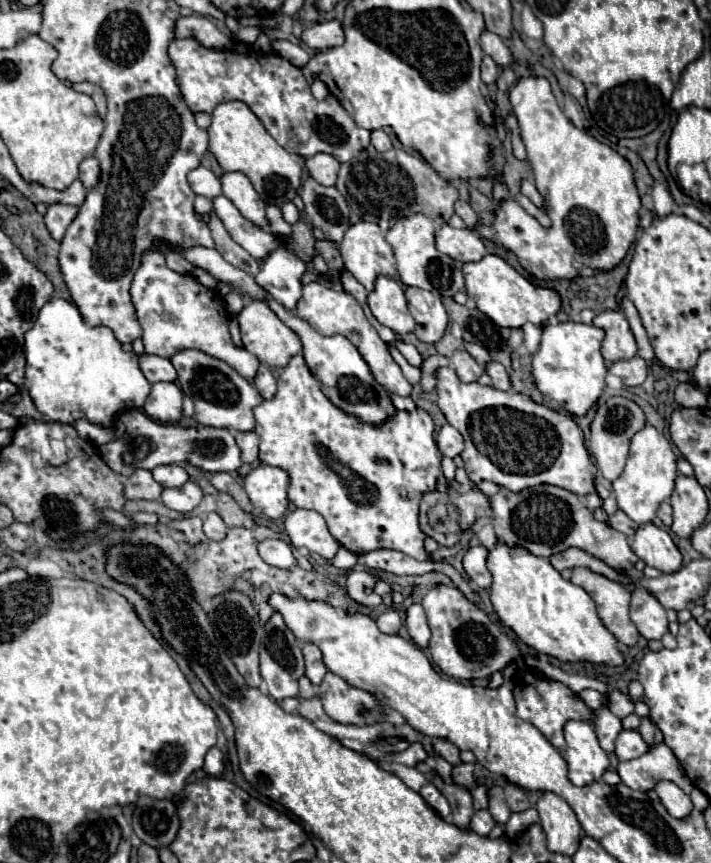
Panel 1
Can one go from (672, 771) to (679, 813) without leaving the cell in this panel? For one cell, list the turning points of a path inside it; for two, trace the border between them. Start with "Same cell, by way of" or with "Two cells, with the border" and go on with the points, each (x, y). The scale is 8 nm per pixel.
Two cells, with the border (654, 790), (654, 785), (658, 781), (665, 779), (673, 781), (684, 793), (691, 796)

